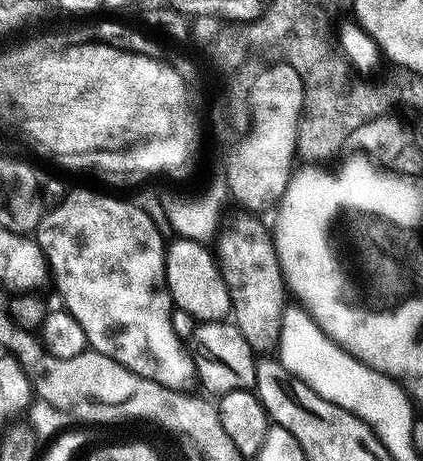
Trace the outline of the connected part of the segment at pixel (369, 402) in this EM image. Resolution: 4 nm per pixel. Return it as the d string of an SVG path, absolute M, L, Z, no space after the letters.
M294 305L286 306L283 311L283 320L279 326L279 342L277 344L277 358L281 365L285 365L285 369L289 369L291 378L300 379L305 385L309 385L309 389L313 389L313 393L317 393L317 397L325 397L325 401L333 401L333 405L337 405L341 409L345 409L349 413L353 413L362 423L367 424L375 433L381 433L377 430L377 425L373 425L373 409L375 413L379 413L379 403L383 401L381 397L385 397L385 415L391 411L397 411L395 407L400 407L405 403L405 392L395 380L387 375L382 375L374 371L369 365L365 365L359 359L354 359L348 351L343 347L339 347L334 341L324 333L315 323L314 319L303 310L302 306Z

